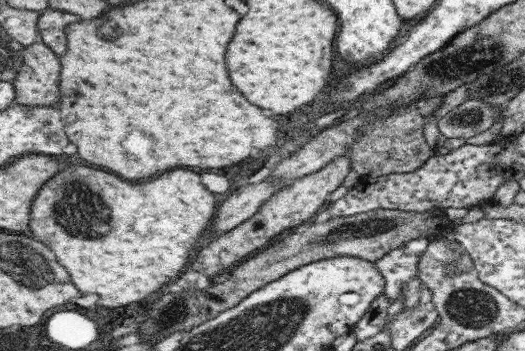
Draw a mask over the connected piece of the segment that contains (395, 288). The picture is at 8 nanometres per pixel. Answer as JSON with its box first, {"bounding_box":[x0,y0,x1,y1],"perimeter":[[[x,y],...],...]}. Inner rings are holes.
{"bounding_box":[374,238,430,311],"perimeter":[[[415,238],[405,246],[397,248],[374,261],[375,267],[385,279],[385,292],[390,304],[401,294],[405,297],[404,309],[412,311],[420,299],[422,286],[425,285],[419,279],[419,259],[430,244],[427,238]],[[403,285],[407,285],[407,291],[403,293]]]}

